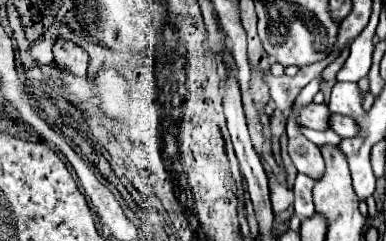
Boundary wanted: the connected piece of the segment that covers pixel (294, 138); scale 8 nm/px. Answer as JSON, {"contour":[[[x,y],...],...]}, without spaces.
{"contour":[[[288,118],[288,154],[300,174],[310,176],[312,180],[322,178],[324,172],[324,160],[320,154],[320,148],[306,140],[300,130],[298,122],[294,118]]]}

